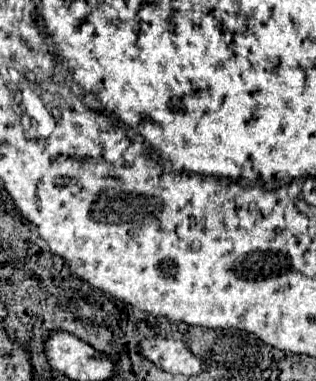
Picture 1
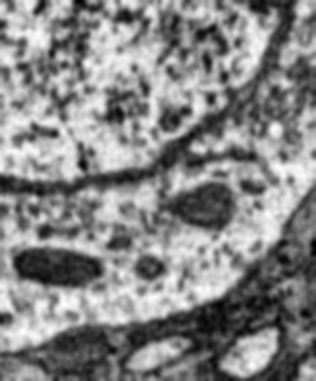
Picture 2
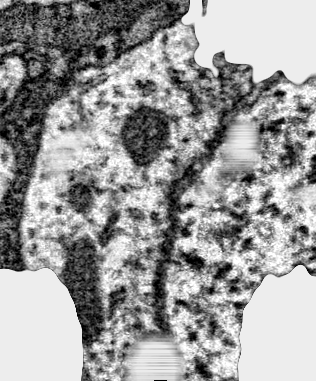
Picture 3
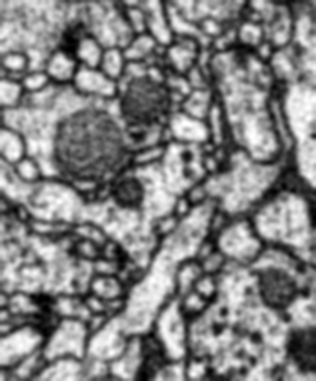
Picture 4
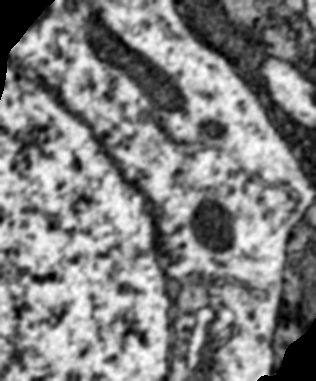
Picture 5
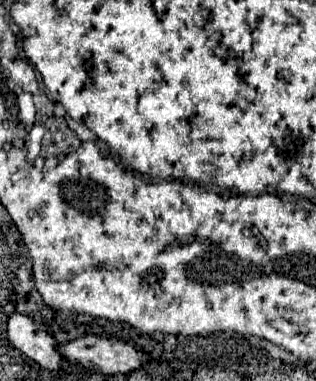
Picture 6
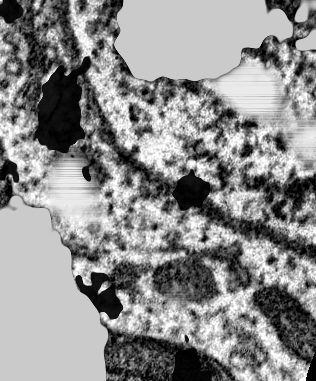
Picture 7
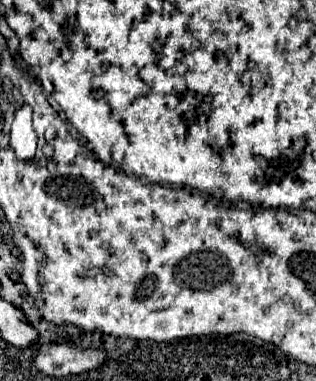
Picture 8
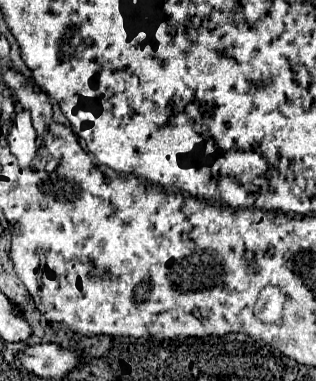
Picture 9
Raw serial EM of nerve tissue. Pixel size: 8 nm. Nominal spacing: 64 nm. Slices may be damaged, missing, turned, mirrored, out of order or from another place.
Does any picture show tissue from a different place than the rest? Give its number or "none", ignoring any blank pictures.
4

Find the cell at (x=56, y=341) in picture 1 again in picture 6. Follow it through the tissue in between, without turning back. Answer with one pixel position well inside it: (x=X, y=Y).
(x=36, y=344)

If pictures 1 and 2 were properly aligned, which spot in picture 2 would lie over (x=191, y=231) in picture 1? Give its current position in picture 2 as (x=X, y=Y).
(x=124, y=231)

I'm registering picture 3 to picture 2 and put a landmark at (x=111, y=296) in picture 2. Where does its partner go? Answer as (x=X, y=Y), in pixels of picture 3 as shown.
(x=53, y=238)

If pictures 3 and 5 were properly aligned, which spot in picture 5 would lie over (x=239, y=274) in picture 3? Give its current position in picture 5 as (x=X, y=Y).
(x=42, y=194)

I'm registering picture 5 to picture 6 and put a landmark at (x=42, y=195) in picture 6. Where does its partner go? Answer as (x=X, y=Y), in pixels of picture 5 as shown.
(x=248, y=264)

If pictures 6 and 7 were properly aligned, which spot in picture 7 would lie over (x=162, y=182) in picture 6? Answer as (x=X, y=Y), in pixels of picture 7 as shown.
(x=164, y=184)

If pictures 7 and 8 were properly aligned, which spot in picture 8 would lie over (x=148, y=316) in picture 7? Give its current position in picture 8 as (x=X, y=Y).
(x=184, y=314)

